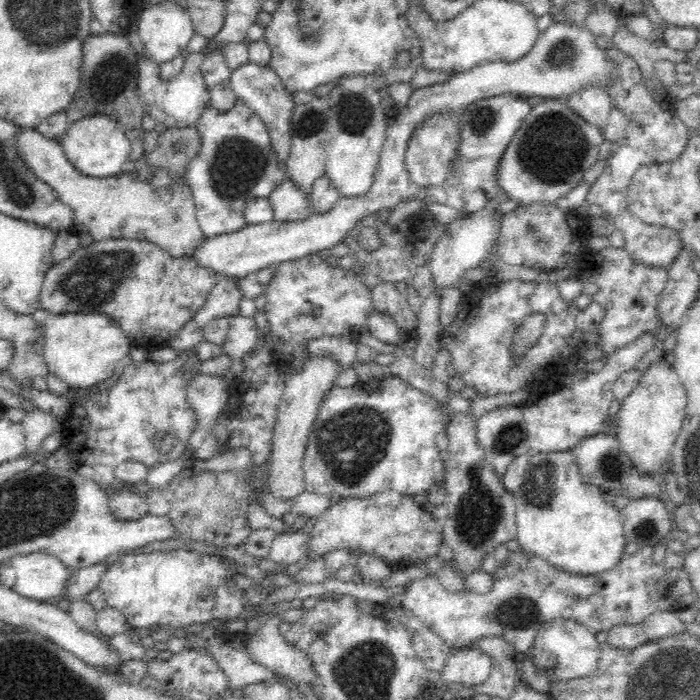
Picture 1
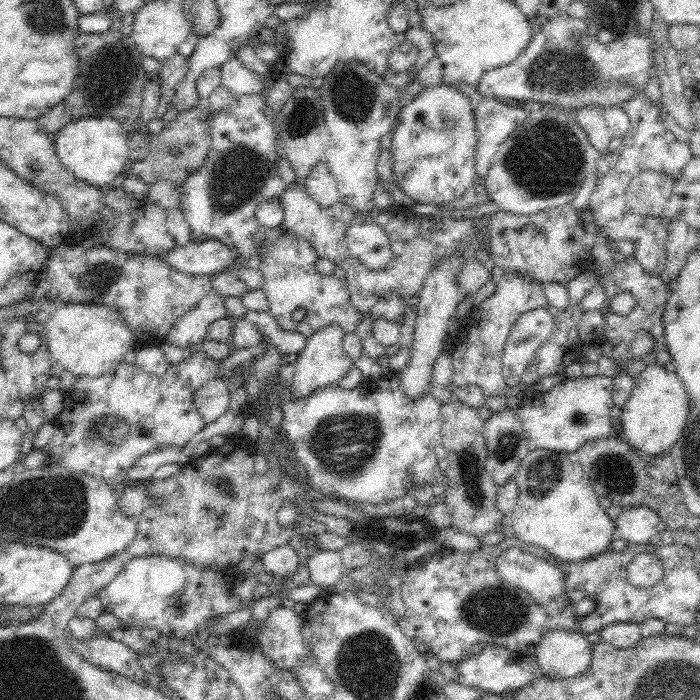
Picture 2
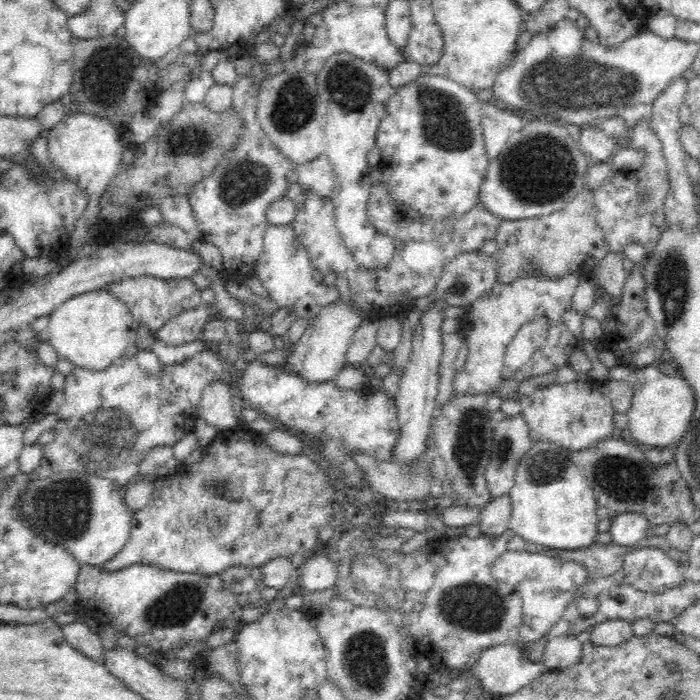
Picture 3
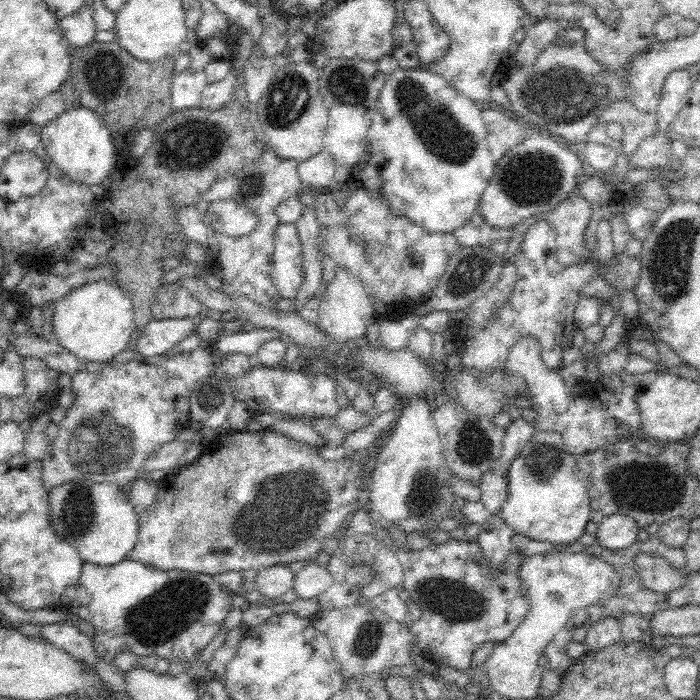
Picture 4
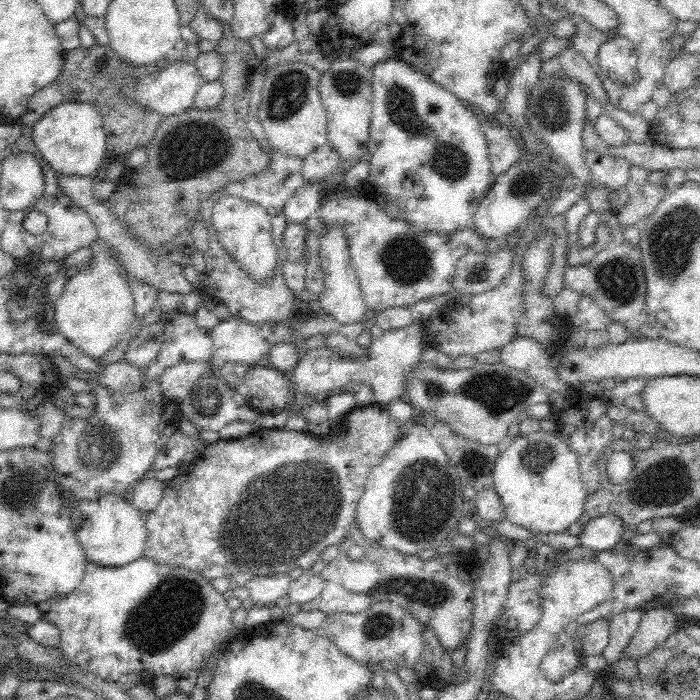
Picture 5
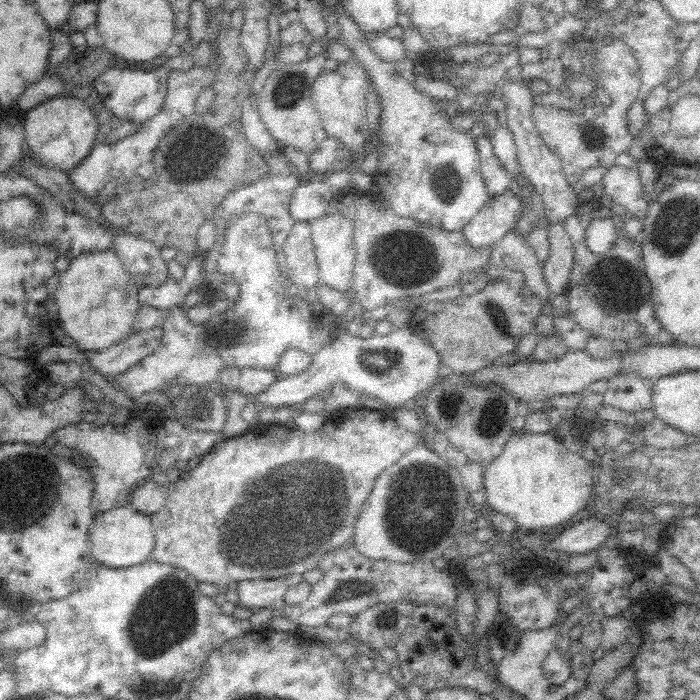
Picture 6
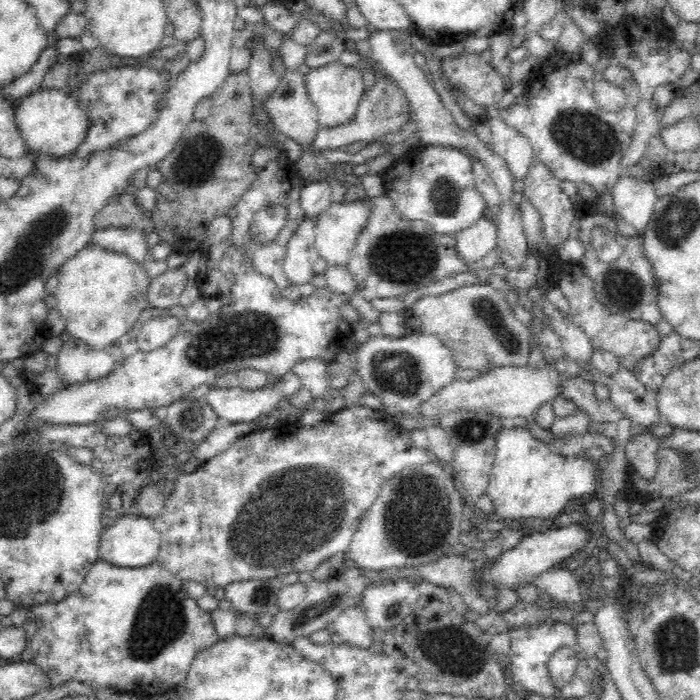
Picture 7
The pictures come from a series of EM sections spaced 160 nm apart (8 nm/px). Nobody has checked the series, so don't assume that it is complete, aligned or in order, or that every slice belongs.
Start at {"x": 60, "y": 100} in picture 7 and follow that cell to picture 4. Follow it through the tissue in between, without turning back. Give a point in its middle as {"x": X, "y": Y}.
{"x": 78, "y": 142}

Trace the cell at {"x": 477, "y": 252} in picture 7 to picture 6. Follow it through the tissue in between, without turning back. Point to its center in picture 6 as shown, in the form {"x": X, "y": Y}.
{"x": 497, "y": 219}

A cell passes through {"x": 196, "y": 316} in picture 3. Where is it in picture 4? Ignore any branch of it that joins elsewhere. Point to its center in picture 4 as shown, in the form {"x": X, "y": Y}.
{"x": 164, "y": 334}

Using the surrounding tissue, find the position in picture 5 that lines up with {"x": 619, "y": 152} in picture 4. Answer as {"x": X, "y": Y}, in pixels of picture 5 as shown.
{"x": 619, "y": 152}

